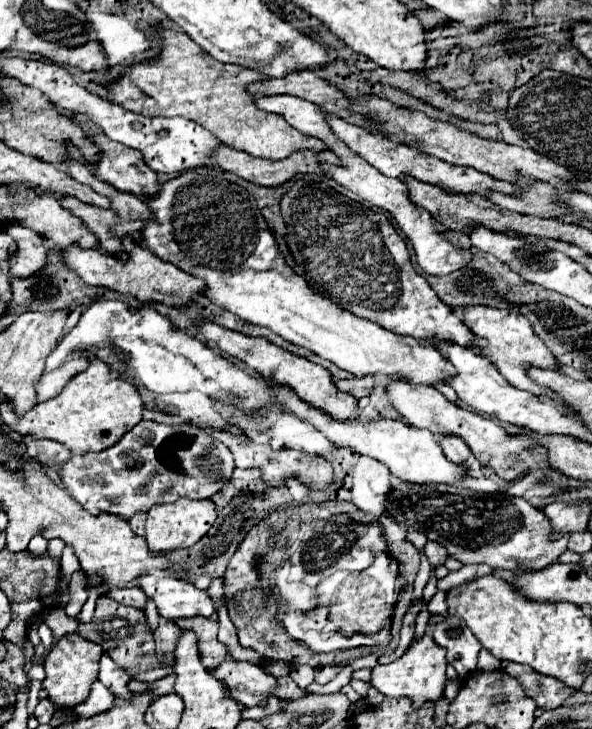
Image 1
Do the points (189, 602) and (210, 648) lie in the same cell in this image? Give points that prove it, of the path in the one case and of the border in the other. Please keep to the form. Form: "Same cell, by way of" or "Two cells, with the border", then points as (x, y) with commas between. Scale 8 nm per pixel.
Two cells, with the border (174, 621), (180, 618), (215, 617)

